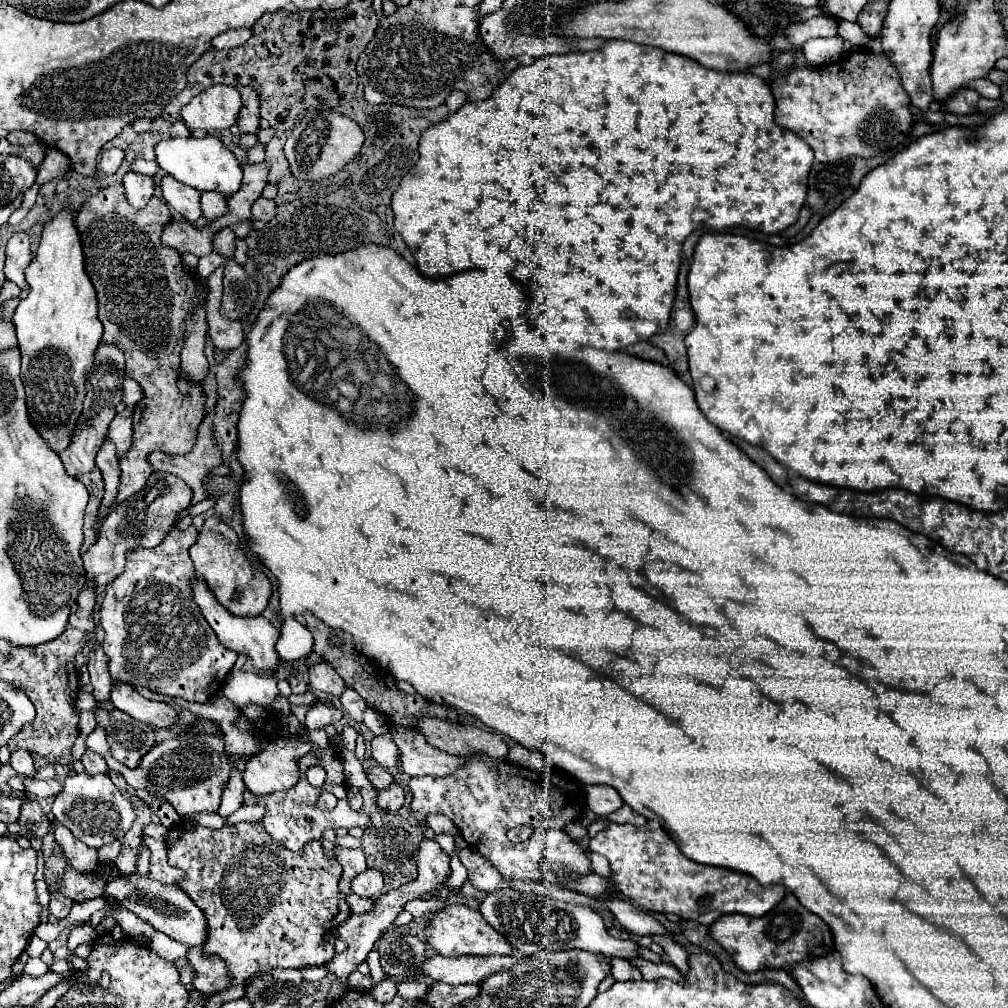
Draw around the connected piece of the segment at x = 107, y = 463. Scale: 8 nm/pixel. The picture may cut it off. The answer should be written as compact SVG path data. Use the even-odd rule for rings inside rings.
M106 439L106 443L100 447L98 455L96 455L96 467L102 473L104 479L104 497L102 503L98 507L98 515L96 521L92 525L92 529L98 533L100 523L104 521L104 515L110 511L110 507L114 505L114 499L118 495L118 485L120 485L120 467L118 467L118 453L114 443L110 443L110 439Z

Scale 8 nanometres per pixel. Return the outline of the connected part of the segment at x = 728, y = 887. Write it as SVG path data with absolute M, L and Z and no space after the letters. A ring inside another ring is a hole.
M658 821L649 822L644 827L608 823L608 827L590 841L590 849L608 859L616 891L634 905L654 913L674 913L682 919L712 925L726 913L762 917L786 895L780 883L764 887L746 873L708 867L686 859L662 825Z

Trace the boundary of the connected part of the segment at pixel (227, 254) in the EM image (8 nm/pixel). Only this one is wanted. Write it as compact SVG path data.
M228 227L220 229L214 237L212 237L212 247L216 253L220 253L224 259L234 259L234 233L230 233Z

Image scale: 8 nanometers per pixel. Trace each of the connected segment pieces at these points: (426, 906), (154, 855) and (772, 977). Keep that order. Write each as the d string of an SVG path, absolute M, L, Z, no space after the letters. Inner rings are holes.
M414 899L406 905L406 911L410 911L412 915L424 915L424 913L432 913L436 911L436 903L434 899Z
M144 835L144 843L150 849L150 877L152 879L158 879L162 883L176 883L178 879L182 879L182 871L168 865L164 841Z
M770 969L768 971L768 981L778 981L780 985L784 985L784 987L788 987L796 997L800 997L802 1001L804 1001L804 995L802 995L802 991L798 989L798 985L790 979L790 975L784 971L784 969Z

